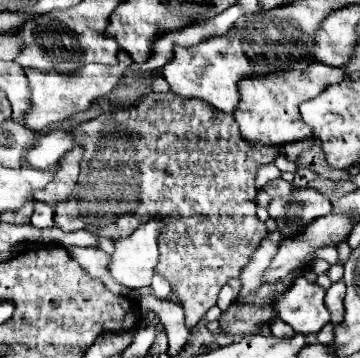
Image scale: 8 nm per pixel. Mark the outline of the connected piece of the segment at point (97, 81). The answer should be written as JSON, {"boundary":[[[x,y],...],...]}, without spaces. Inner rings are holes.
{"boundary":[[[122,50],[120,52],[120,62],[118,68],[114,66],[106,66],[106,64],[86,64],[70,74],[58,74],[58,72],[42,72],[42,70],[34,70],[34,68],[26,68],[26,76],[32,88],[32,110],[26,116],[24,126],[28,126],[34,132],[44,132],[48,128],[52,128],[52,124],[70,118],[76,112],[84,112],[90,108],[90,104],[94,104],[98,98],[102,98],[104,94],[108,94],[124,76],[124,70],[130,66],[130,56]],[[112,70],[118,70],[118,74],[112,74]]]}

